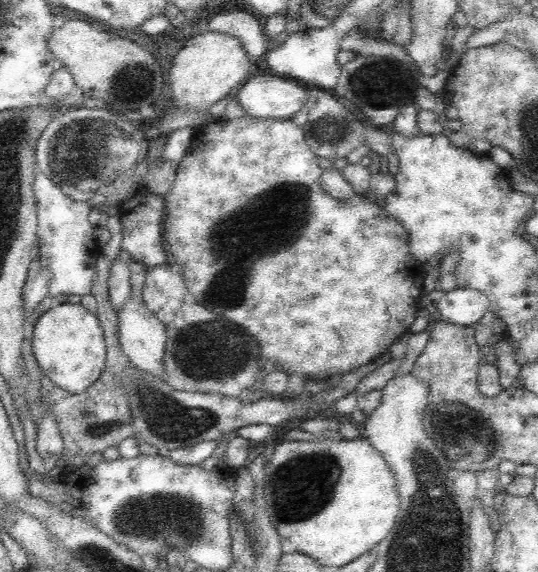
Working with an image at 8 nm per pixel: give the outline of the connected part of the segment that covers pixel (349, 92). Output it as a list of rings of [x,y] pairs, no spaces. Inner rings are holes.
[[[356,54],[342,66],[342,72],[332,93],[354,110],[364,113],[378,128],[389,128],[399,108],[403,107],[406,102],[412,102],[418,108],[432,110],[438,116],[446,118],[446,102],[444,102],[442,93],[432,94],[421,86],[417,80],[417,73],[420,73],[417,66],[409,59],[400,64],[400,61],[393,57],[381,58]]]

